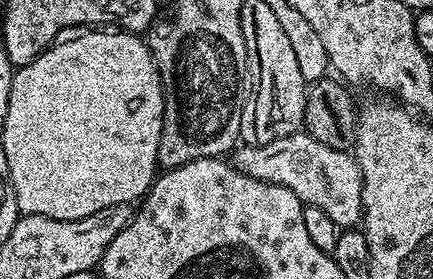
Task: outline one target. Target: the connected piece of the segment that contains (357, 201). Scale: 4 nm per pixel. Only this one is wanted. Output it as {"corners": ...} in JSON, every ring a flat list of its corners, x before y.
{"corners":[[306,130,273,142,236,147,233,163,236,170,249,174,251,178,293,190,304,206,325,210,325,214,329,214,341,230,356,227,363,219,363,179,354,155,350,151,333,150,325,146,325,142,317,142,317,138,310,136]]}

